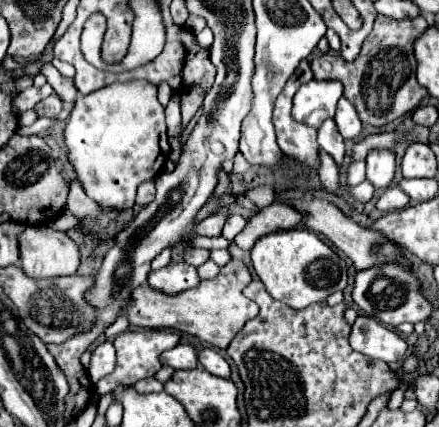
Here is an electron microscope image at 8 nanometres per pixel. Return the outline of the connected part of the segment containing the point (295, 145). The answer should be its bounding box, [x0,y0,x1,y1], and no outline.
[273,60,319,170]

